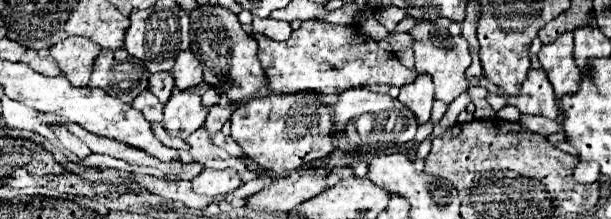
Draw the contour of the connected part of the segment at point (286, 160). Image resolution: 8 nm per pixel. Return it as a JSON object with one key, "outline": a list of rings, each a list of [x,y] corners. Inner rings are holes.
{"outline":[[[303,92],[291,96],[265,96],[241,104],[231,116],[233,140],[273,176],[285,176],[305,164],[327,158],[333,152],[331,142],[333,116],[329,106],[321,104],[321,94]]]}

